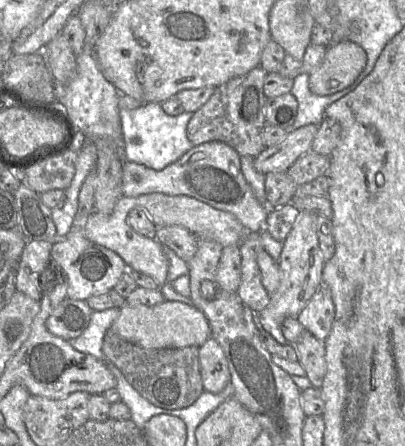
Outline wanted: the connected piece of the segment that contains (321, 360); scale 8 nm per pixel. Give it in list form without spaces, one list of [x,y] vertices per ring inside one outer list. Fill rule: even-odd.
[[[303,331],[294,346],[298,361],[303,366],[312,387],[320,389],[326,373],[324,341],[318,340],[308,331]]]

